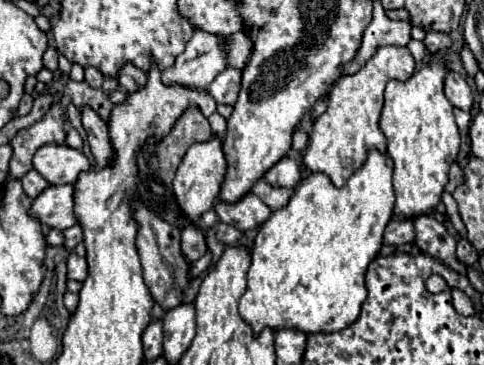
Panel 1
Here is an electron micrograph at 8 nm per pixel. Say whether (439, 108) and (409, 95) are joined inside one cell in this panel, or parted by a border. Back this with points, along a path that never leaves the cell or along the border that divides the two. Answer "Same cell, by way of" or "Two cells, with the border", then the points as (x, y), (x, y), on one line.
Same cell, by way of (425, 104)

